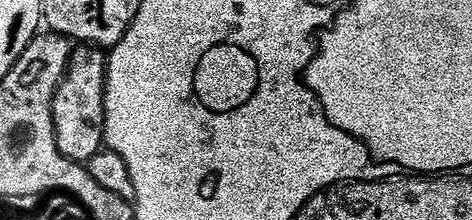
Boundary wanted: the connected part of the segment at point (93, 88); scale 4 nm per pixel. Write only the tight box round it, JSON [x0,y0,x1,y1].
[51,46,107,164]

